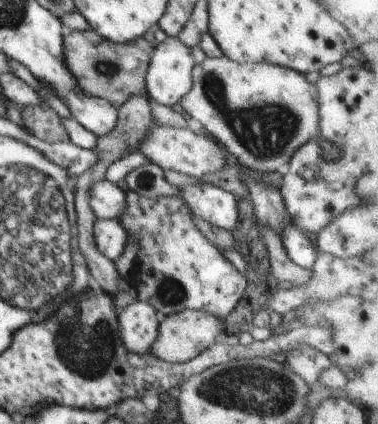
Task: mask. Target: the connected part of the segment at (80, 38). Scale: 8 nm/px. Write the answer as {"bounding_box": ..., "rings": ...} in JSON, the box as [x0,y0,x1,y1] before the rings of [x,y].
{"bounding_box":[63,30,154,109],"rings":[[[64,30],[63,62],[75,84],[83,94],[107,100],[117,109],[135,94],[147,95],[145,74],[153,52],[154,47],[143,37],[129,43],[115,43],[92,30]]]}

